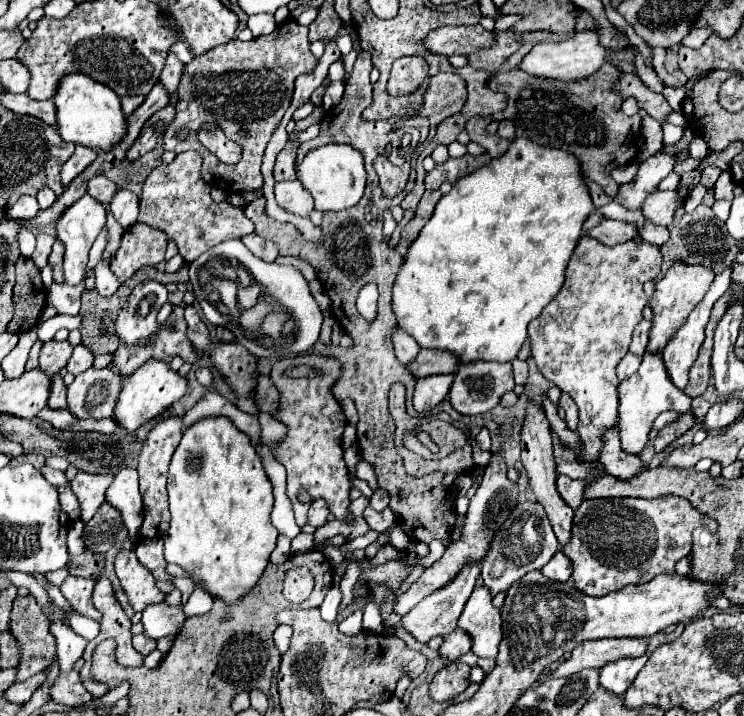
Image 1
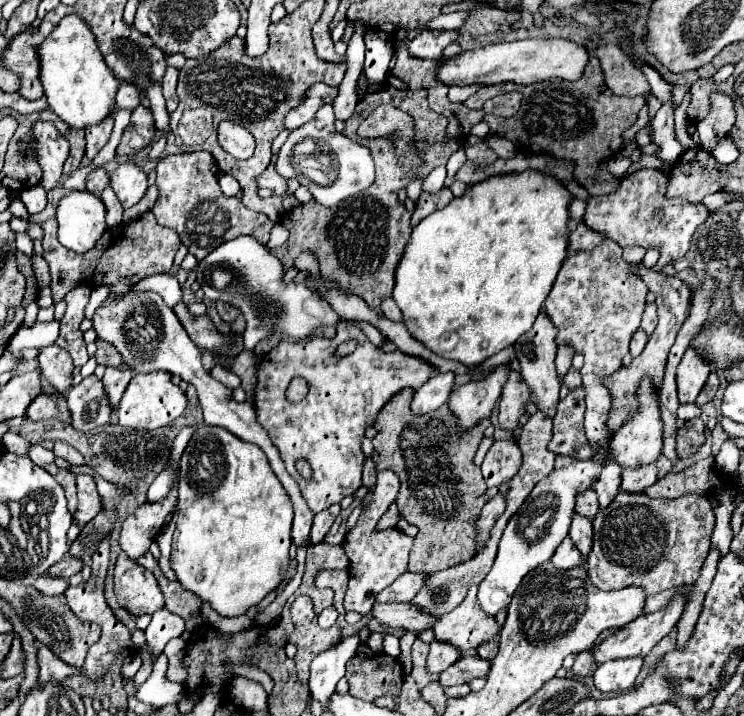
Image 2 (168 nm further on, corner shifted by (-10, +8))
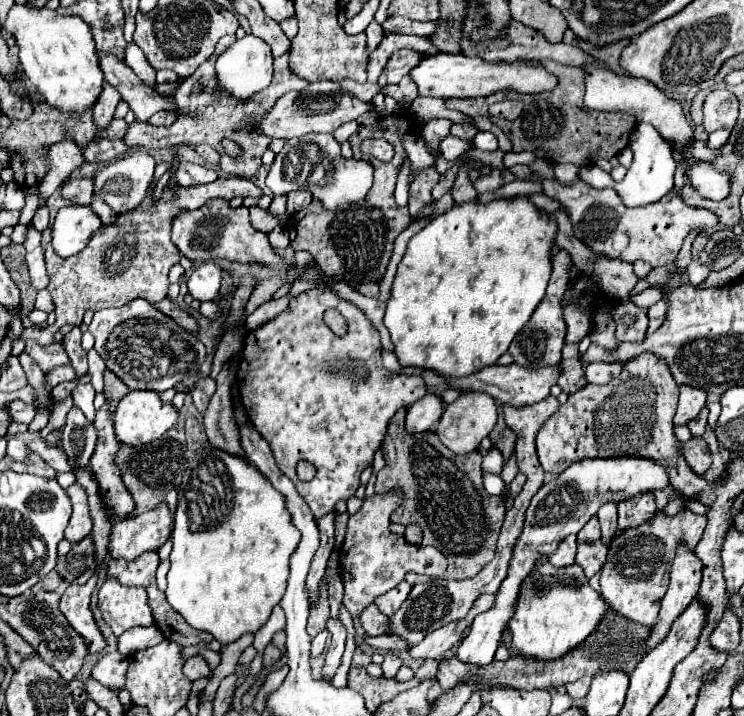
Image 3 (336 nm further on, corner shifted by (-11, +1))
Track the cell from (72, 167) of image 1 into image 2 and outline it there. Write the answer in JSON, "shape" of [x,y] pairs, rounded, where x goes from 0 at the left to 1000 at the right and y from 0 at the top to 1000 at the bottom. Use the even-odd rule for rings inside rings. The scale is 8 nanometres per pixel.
{"shape":[[[153,154],[148,156],[148,162],[132,173],[124,173],[116,179],[116,221],[124,223],[134,207],[148,196],[151,187],[151,176],[153,176]]]}

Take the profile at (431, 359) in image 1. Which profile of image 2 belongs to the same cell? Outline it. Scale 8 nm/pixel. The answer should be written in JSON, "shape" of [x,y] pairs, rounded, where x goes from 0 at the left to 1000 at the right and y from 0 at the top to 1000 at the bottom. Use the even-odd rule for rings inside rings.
{"shape":[[[457,444],[457,453],[452,455],[452,469],[449,472],[409,472],[409,475],[376,475],[374,483],[368,483],[360,494],[347,500],[347,514],[344,514],[344,542],[341,542],[341,570],[347,589],[360,601],[368,623],[376,628],[379,642],[384,645],[384,656],[390,665],[403,676],[406,690],[414,701],[414,709],[419,715],[433,715],[444,709],[446,704],[454,704],[460,696],[473,693],[478,682],[487,676],[487,648],[489,648],[489,634],[487,634],[487,612],[492,606],[492,598],[505,589],[508,575],[516,570],[516,564],[535,550],[543,542],[562,545],[586,517],[573,508],[565,500],[540,494],[540,492],[513,492],[513,486],[505,486],[495,469],[478,455],[478,450]],[[478,472],[481,486],[470,497],[452,500],[452,486],[468,475]],[[392,528],[409,528],[414,534],[414,553],[403,561],[390,561],[384,559],[382,547]],[[401,640],[411,640],[419,651],[419,668],[409,670],[401,659],[395,645]]]}

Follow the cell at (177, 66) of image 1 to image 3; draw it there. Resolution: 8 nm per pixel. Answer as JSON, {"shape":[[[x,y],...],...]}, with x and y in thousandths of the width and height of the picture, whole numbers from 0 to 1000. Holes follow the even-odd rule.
{"shape":[[[214,155],[214,158],[208,158],[203,166],[200,166],[200,172],[203,175],[214,175],[214,177],[224,177],[224,175],[230,175],[233,169],[235,169],[238,163],[235,163],[235,158],[227,158],[227,155]]]}

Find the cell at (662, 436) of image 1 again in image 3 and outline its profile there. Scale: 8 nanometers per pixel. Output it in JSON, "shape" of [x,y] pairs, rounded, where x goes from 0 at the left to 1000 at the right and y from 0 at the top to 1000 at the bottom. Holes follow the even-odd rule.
{"shape":[[[929,610],[923,619],[918,619],[918,638],[937,663],[945,663],[956,649],[956,633],[945,610]]]}

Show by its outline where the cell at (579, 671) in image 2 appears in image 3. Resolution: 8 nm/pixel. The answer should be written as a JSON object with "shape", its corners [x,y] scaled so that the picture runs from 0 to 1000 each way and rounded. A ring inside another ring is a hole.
{"shape":[[[784,946],[773,954],[762,954],[762,971],[770,973],[770,976],[784,976],[789,968],[792,968],[792,959],[794,959],[794,946]]]}

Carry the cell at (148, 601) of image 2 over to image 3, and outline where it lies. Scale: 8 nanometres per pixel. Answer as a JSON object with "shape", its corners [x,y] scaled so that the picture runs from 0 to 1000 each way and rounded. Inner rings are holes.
{"shape":[[[144,806],[136,817],[133,851],[155,887],[181,873],[208,873],[198,825],[192,825],[192,820],[168,820],[155,806]]]}

